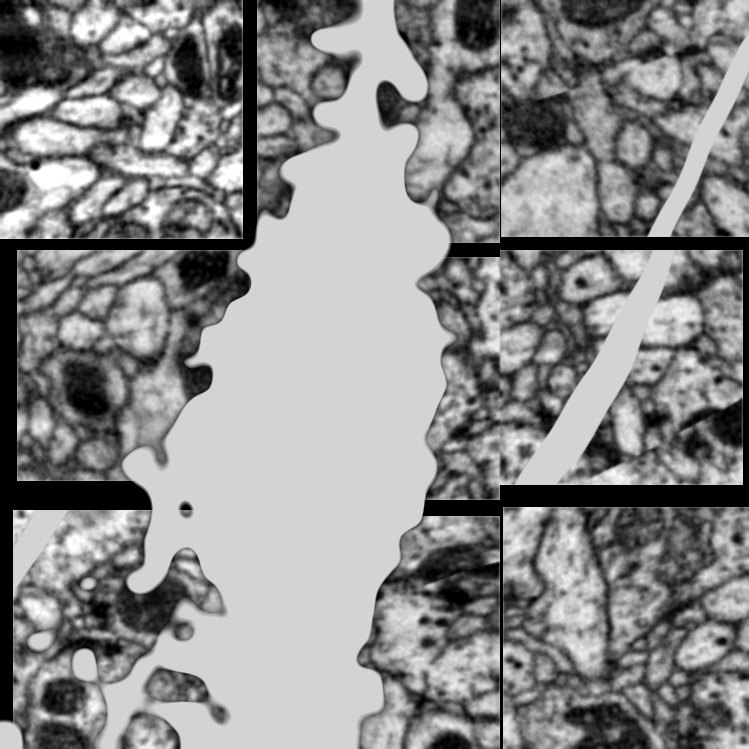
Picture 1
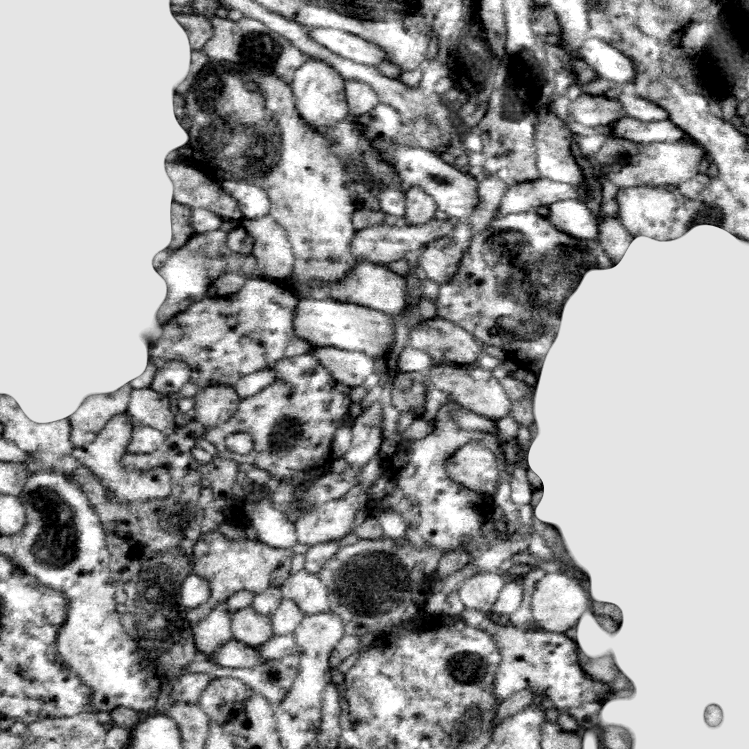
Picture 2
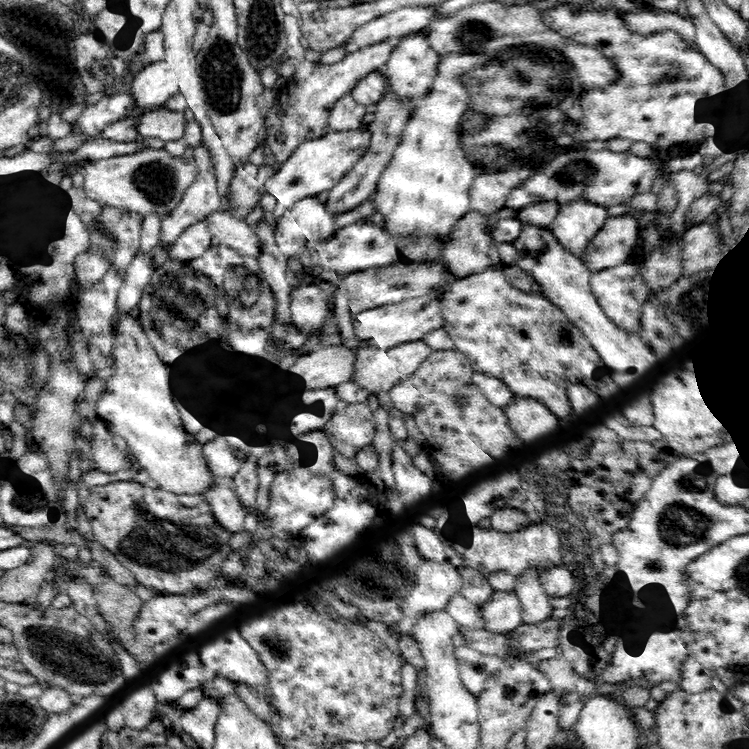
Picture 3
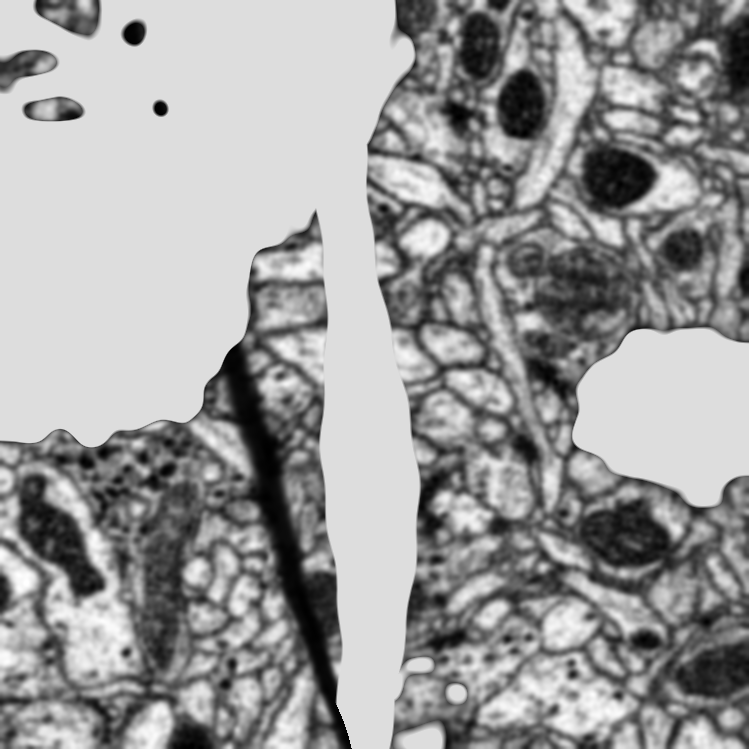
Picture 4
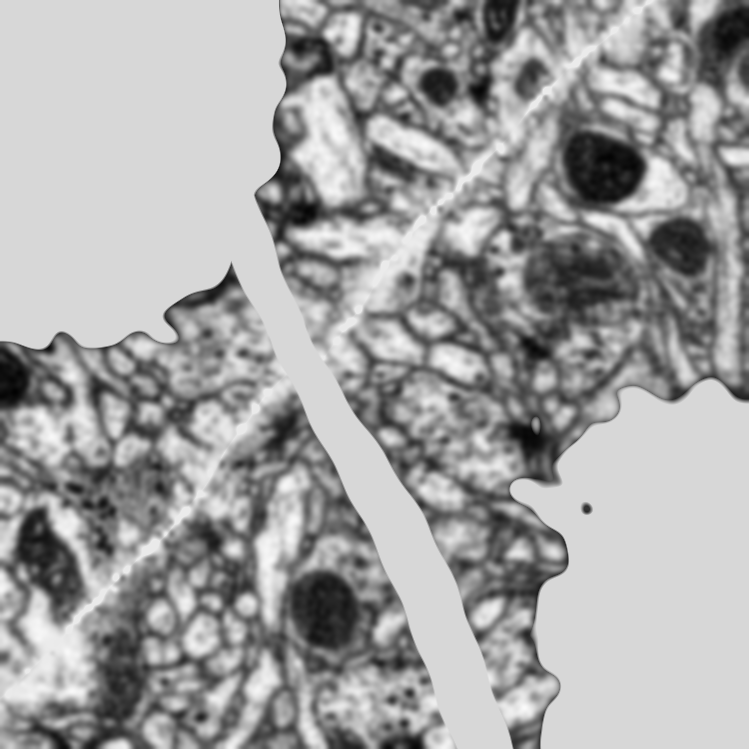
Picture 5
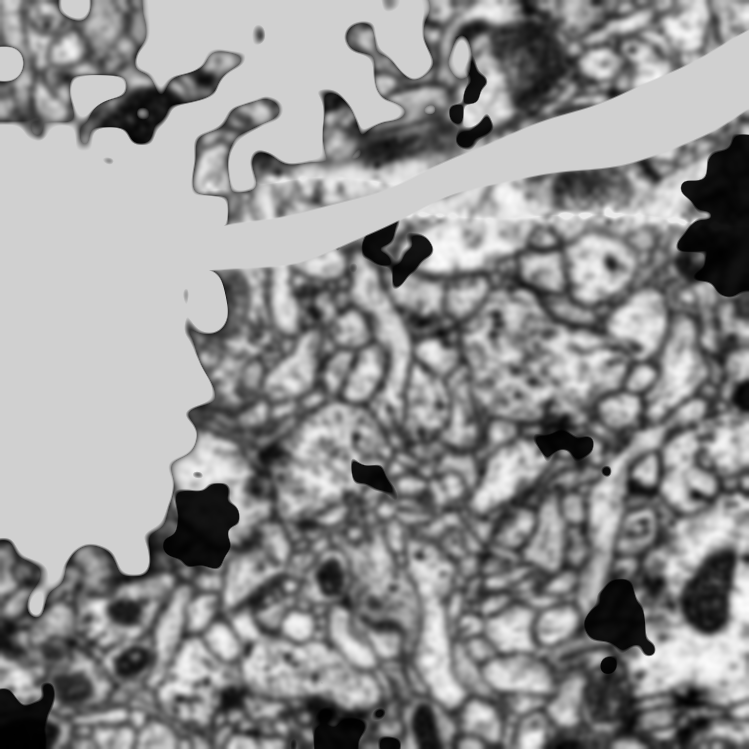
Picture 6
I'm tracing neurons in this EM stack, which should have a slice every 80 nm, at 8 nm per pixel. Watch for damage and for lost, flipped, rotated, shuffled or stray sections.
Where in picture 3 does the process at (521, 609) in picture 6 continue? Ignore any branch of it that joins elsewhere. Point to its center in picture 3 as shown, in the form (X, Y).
(502, 614)

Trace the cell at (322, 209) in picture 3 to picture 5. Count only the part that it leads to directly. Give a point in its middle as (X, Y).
(400, 275)

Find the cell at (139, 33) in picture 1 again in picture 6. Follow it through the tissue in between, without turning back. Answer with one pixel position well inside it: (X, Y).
(70, 49)

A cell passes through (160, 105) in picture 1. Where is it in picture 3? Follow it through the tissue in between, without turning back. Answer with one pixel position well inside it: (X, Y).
(203, 196)

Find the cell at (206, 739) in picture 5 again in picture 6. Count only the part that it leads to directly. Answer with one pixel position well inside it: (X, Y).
(467, 670)

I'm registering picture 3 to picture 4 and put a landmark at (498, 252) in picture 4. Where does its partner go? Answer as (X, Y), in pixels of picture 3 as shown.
(264, 274)

